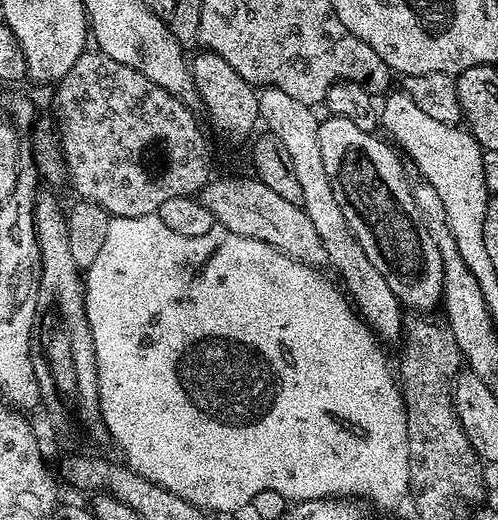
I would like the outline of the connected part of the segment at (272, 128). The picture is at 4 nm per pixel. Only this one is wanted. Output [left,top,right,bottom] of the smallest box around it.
[259,86,405,343]

